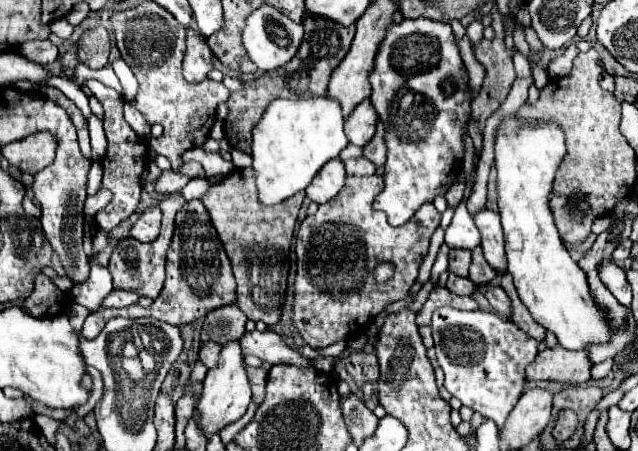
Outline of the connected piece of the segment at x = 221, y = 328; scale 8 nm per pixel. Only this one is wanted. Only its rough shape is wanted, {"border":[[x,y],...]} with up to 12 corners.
{"border":[[237,305],[211,311],[201,343],[229,343],[245,333],[247,317]]}

